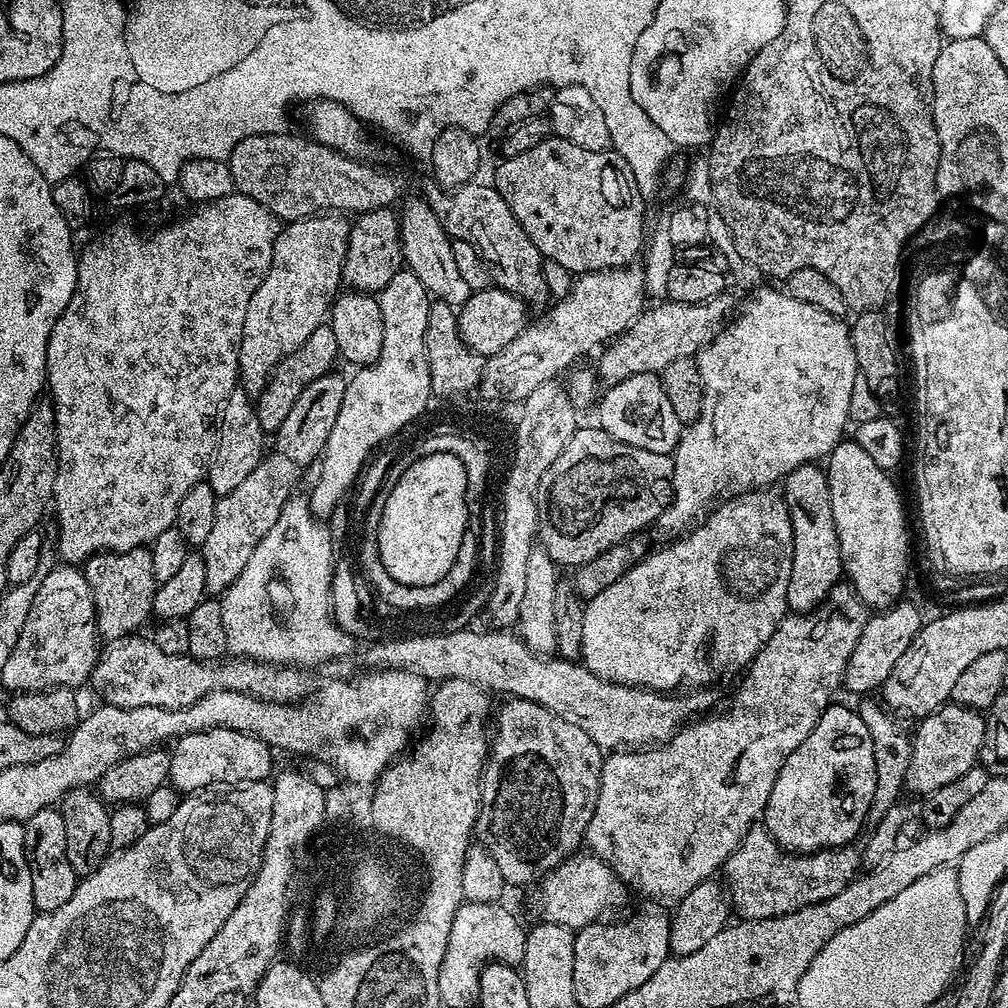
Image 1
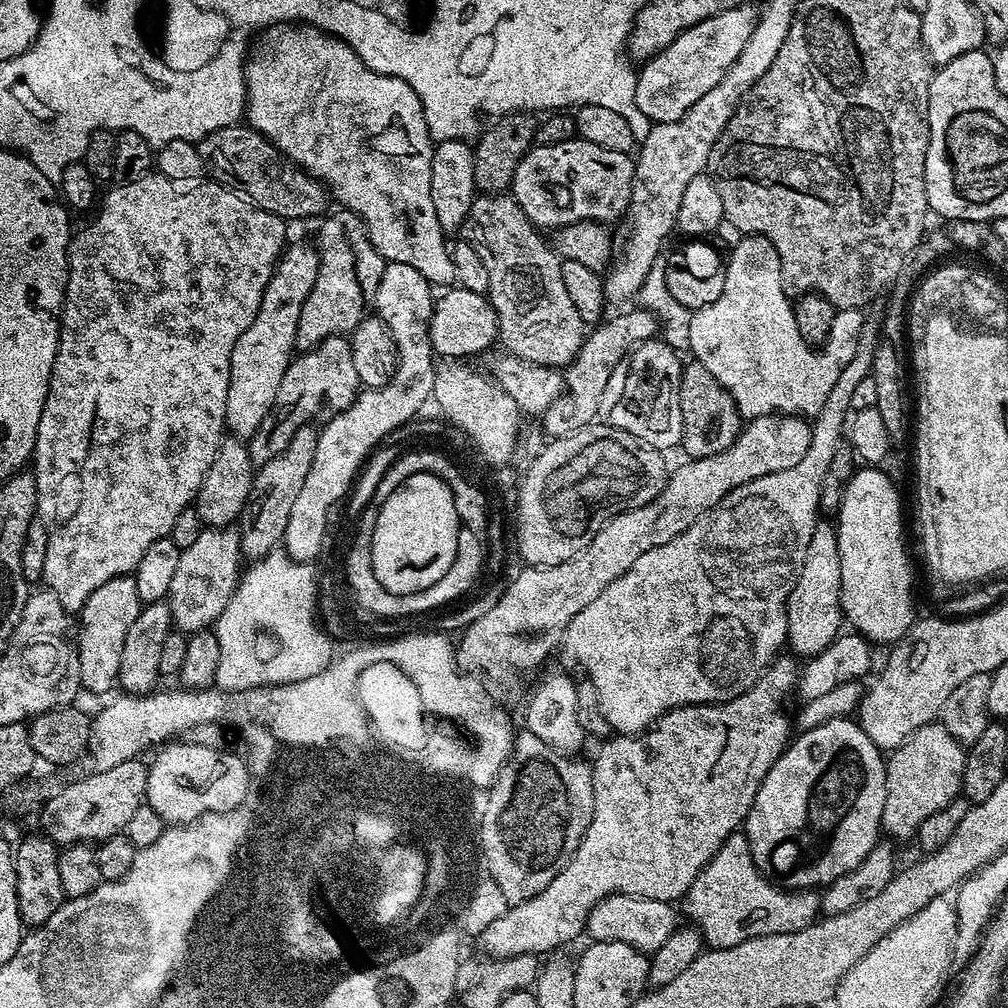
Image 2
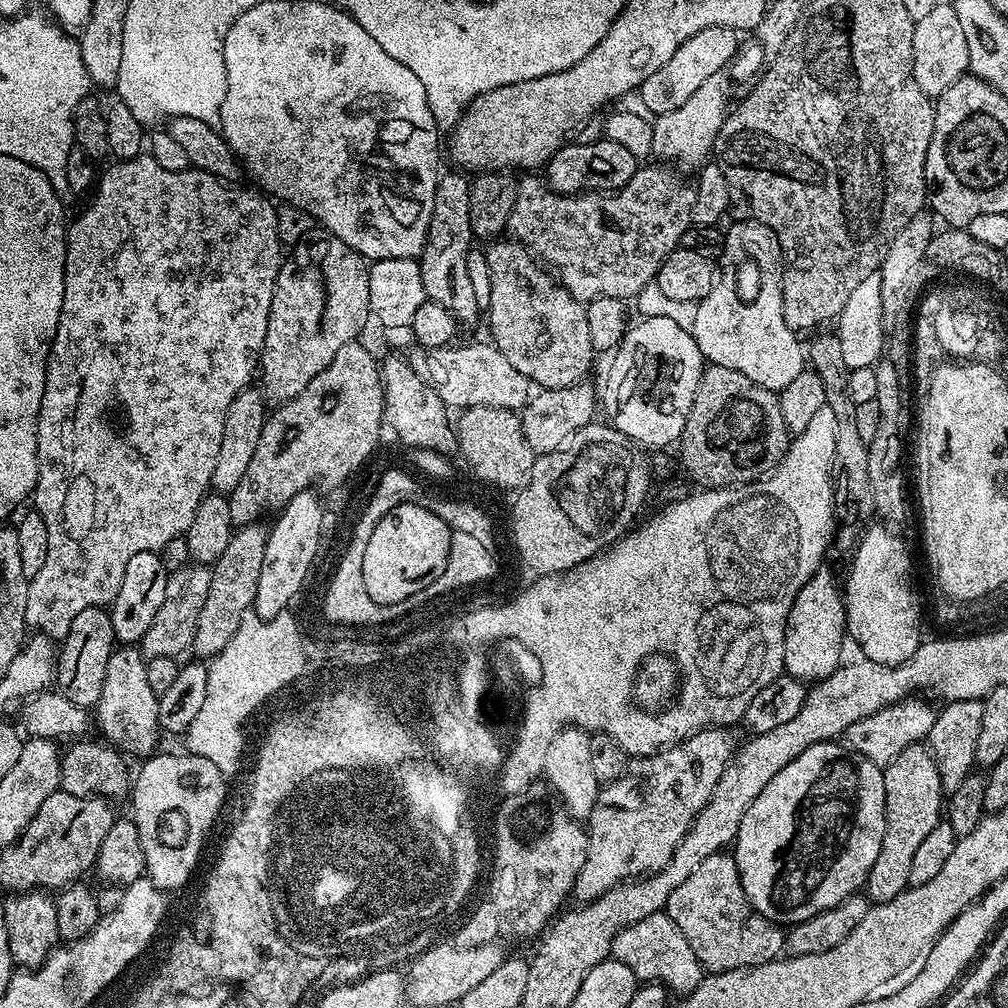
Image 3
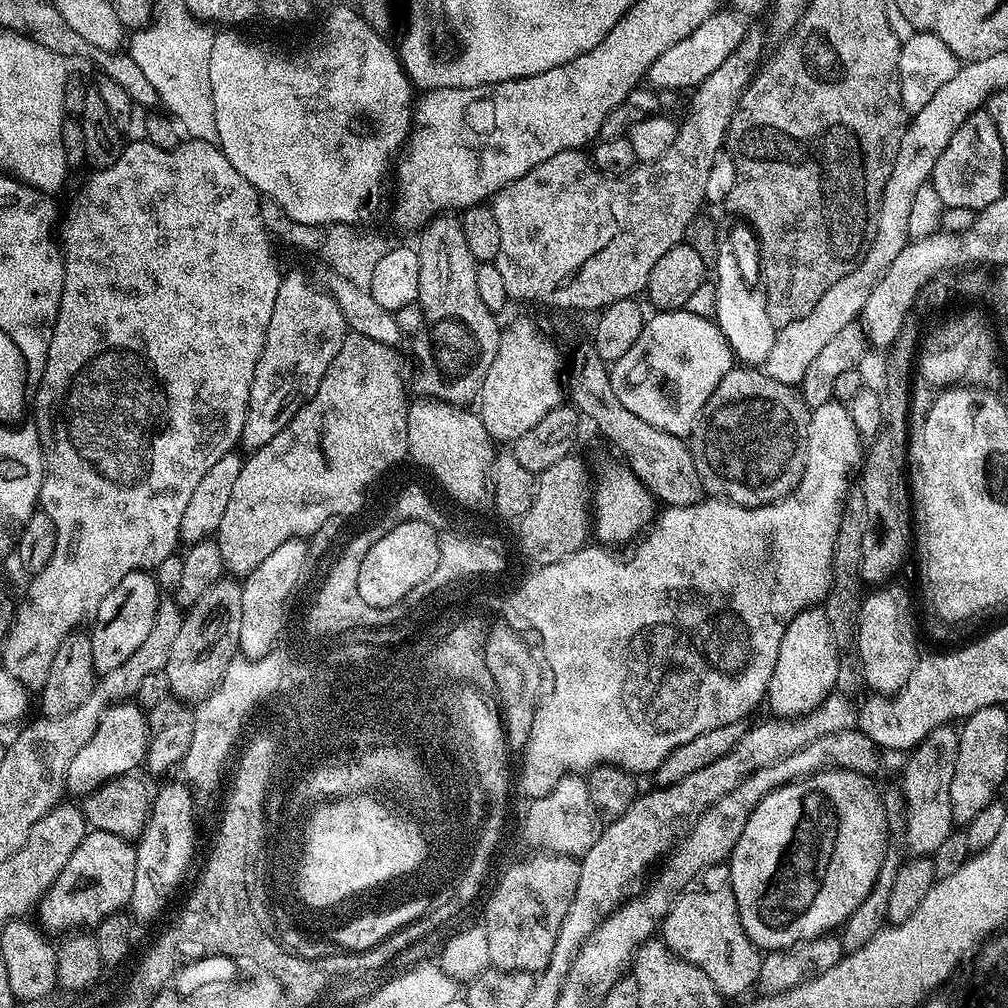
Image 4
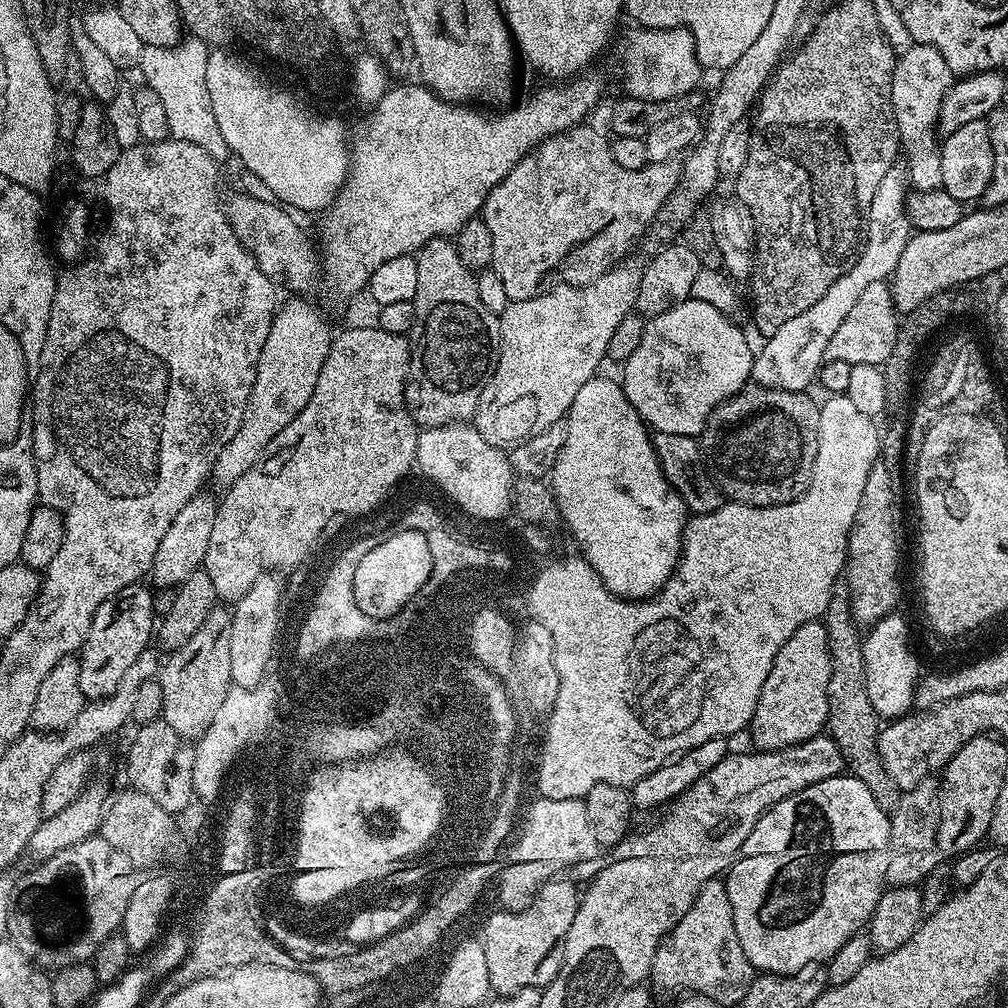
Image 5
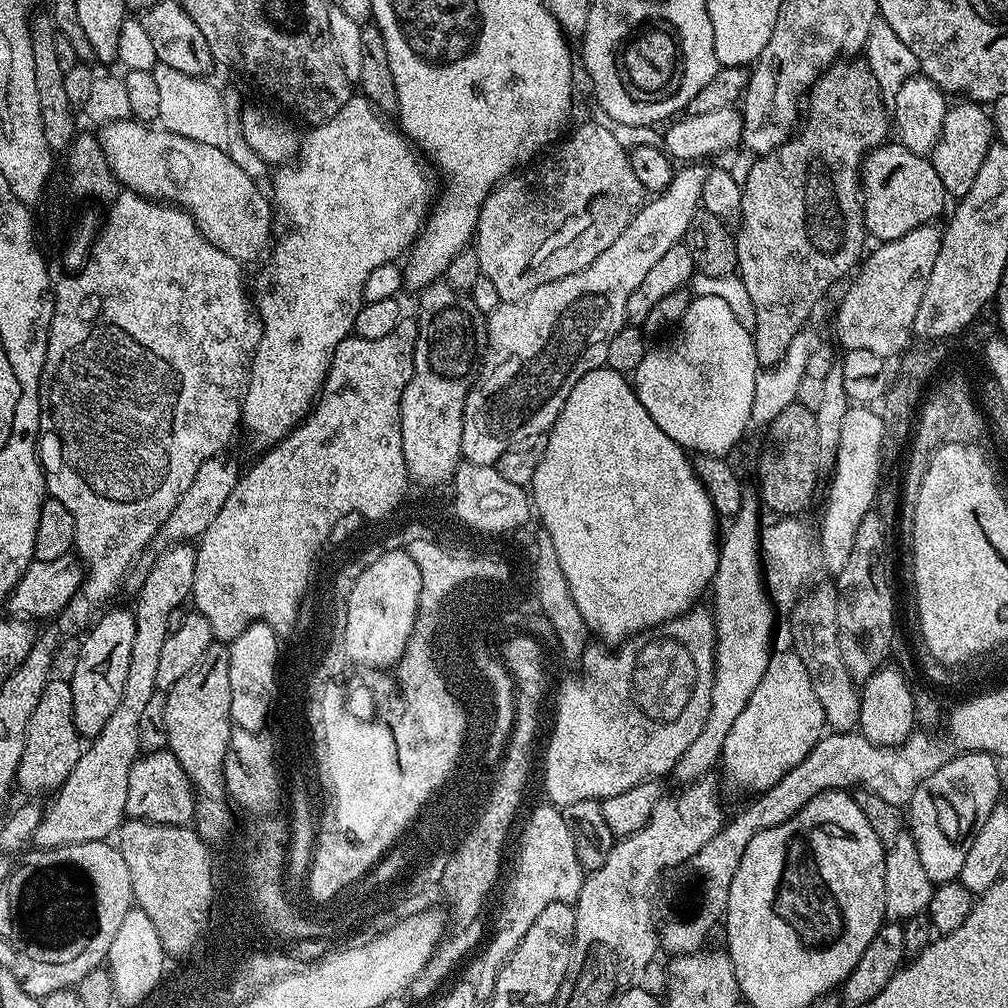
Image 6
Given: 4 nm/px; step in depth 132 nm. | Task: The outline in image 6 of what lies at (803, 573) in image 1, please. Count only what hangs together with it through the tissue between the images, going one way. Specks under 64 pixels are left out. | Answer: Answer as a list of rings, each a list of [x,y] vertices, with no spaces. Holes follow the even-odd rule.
[[[795,650],[788,652],[773,651],[770,662],[766,666],[766,674],[762,674],[762,682],[750,694],[750,702],[746,702],[742,714],[738,714],[734,726],[730,726],[730,734],[726,734],[724,743],[724,754],[722,757],[722,769],[724,776],[736,788],[744,792],[759,794],[768,788],[773,788],[782,777],[790,774],[810,750],[825,735],[826,725],[824,723],[824,711],[818,694],[814,694],[814,686],[810,682],[810,674],[806,670],[802,658],[798,658]]]

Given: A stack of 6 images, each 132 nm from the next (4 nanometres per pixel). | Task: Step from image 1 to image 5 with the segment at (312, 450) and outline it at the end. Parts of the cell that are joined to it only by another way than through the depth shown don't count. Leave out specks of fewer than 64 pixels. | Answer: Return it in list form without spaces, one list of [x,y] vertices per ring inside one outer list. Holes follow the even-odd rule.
[[[213,606],[206,614],[206,622],[198,626],[194,638],[171,653],[169,660],[163,661],[158,673],[162,686],[162,718],[178,734],[187,740],[195,741],[203,736],[205,730],[214,722],[218,706],[226,702],[231,686],[230,674],[230,630],[232,629],[232,612],[229,609]]]

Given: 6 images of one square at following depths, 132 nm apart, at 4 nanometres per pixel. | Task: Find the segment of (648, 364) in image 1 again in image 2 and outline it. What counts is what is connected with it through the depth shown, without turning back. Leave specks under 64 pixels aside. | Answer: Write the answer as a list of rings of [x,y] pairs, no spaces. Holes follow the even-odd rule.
[[[643,310],[636,312],[624,312],[621,316],[609,315],[603,322],[595,325],[590,334],[585,335],[584,344],[578,350],[578,354],[566,365],[564,372],[564,393],[542,413],[542,431],[545,437],[561,440],[563,436],[574,434],[582,430],[587,424],[593,423],[600,416],[600,403],[606,390],[606,382],[610,382],[610,374],[614,374],[616,367],[625,360],[632,349],[637,348],[639,344],[645,344],[646,341],[653,339],[658,332],[658,323],[655,316]]]

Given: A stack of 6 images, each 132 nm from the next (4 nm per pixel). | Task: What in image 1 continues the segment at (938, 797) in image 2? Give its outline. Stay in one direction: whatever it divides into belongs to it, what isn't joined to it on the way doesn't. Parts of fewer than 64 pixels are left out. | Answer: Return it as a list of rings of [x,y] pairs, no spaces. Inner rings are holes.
[[[949,702],[923,717],[917,724],[920,725],[916,732],[914,728],[911,733],[912,749],[904,787],[908,792],[917,792],[917,797],[923,798],[977,767],[984,737],[984,716],[977,709]]]

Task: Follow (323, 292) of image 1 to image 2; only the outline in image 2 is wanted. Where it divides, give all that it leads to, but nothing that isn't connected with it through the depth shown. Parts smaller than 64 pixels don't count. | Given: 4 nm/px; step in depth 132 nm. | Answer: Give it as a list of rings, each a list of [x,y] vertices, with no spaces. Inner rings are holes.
[[[289,243],[280,253],[276,269],[264,288],[258,314],[254,314],[254,322],[250,322],[238,342],[234,342],[234,350],[230,354],[230,386],[226,390],[224,427],[237,440],[251,440],[258,426],[262,426],[266,414],[270,414],[274,406],[274,398],[278,398],[282,374],[286,374],[297,351],[298,318],[310,290],[314,290],[314,278],[318,278],[320,265],[319,251],[309,244]]]

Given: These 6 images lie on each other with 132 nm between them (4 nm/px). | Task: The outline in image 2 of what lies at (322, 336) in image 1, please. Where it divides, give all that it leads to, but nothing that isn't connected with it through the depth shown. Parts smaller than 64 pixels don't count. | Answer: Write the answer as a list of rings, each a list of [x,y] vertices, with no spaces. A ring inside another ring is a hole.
[[[347,335],[331,336],[314,347],[301,351],[289,364],[286,374],[282,374],[282,386],[278,386],[278,398],[270,414],[258,426],[258,430],[247,441],[248,453],[253,465],[270,462],[294,438],[298,429],[311,425],[312,420],[327,422],[333,416],[346,411],[356,401],[362,385],[351,354],[351,342]]]

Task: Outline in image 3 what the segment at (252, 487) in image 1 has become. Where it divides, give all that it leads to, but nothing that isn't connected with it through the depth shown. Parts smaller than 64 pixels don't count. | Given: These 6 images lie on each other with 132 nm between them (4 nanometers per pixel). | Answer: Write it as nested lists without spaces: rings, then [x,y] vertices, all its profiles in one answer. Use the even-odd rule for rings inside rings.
[[[190,562],[185,568],[169,575],[166,582],[166,598],[162,598],[162,606],[158,614],[154,614],[154,622],[150,622],[150,630],[146,630],[144,639],[138,647],[147,658],[163,656],[183,657],[182,654],[191,649],[194,630],[198,626],[198,614],[202,614],[202,606],[206,602],[206,594],[210,590],[211,567]]]

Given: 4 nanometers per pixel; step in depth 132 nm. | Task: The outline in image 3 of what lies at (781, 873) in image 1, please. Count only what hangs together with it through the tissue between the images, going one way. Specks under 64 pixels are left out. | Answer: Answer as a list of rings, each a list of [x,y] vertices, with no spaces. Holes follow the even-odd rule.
[[[727,851],[710,854],[710,858],[706,858],[706,862],[702,862],[702,866],[698,866],[698,870],[694,870],[678,890],[674,890],[674,894],[670,894],[666,911],[670,918],[674,918],[678,930],[682,930],[686,942],[690,942],[690,950],[694,950],[701,968],[709,973],[733,972],[736,968],[765,964],[784,952],[785,929],[752,911],[742,890],[736,857]]]

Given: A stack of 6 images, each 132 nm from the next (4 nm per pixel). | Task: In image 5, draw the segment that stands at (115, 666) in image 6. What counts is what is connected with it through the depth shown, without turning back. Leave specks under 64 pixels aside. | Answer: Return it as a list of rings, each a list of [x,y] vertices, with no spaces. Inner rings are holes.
[[[137,582],[118,590],[102,606],[98,606],[98,614],[94,614],[94,622],[90,626],[90,634],[84,647],[78,653],[80,661],[80,681],[85,701],[101,700],[118,686],[125,676],[126,670],[138,662],[138,654],[149,651],[148,639],[154,636],[154,595],[151,587],[143,588],[143,583]]]

